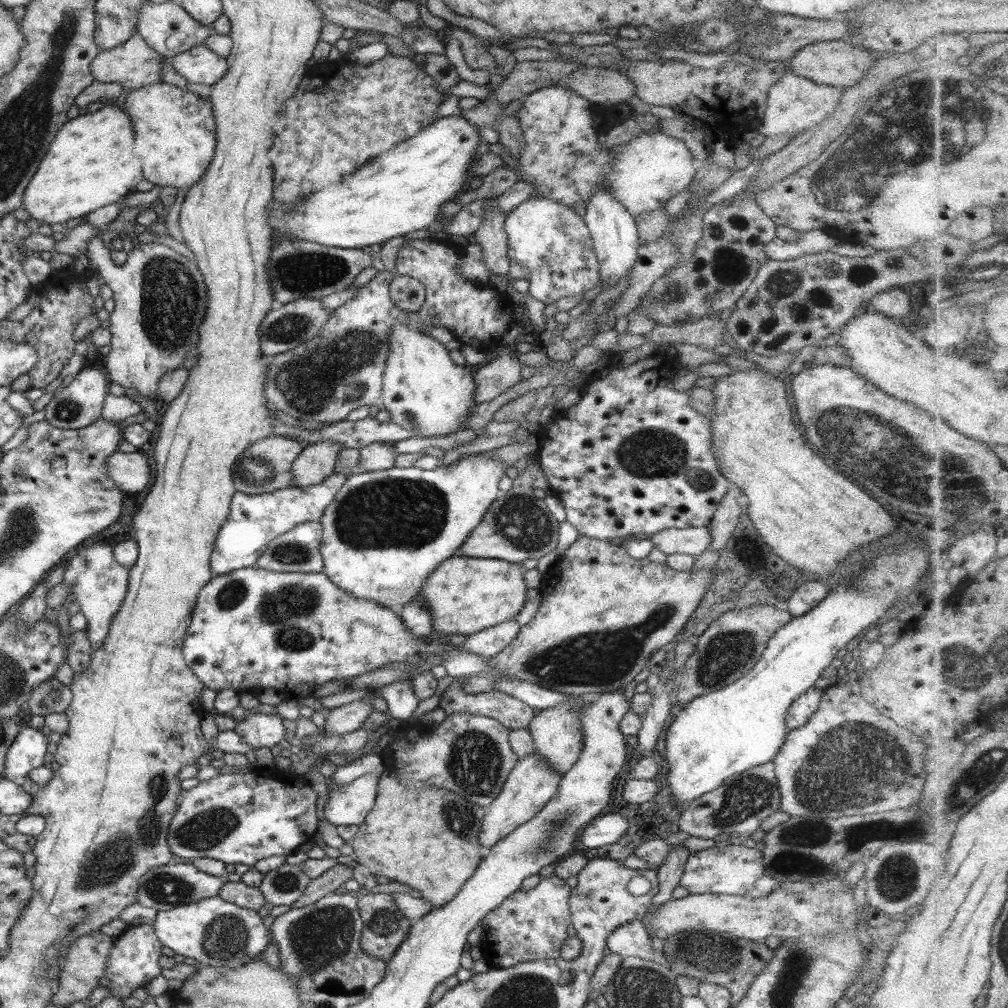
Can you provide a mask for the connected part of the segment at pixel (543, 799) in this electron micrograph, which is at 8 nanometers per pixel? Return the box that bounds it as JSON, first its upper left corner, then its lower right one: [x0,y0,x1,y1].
[478,753,565,852]

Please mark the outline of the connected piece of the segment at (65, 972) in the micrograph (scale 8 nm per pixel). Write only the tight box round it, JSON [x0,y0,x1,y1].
[51,931,115,1005]

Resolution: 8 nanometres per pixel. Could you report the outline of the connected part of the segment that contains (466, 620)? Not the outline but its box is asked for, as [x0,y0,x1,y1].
[417,558,526,636]

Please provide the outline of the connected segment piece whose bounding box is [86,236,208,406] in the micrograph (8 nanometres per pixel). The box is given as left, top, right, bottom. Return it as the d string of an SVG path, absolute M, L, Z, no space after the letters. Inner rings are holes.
M95 236L87 248L87 258L94 274L100 275L114 293L114 308L111 308L109 322L111 333L111 350L107 356L106 370L112 383L121 384L126 390L135 388L142 396L151 399L157 406L159 378L166 371L183 366L184 357L195 352L200 342L200 323L208 310L208 288L204 285L204 277L195 261L190 262L181 255L180 250L164 244L140 242L138 248L127 253L128 258L122 266L116 266L110 258L110 249L104 246L100 236Z

